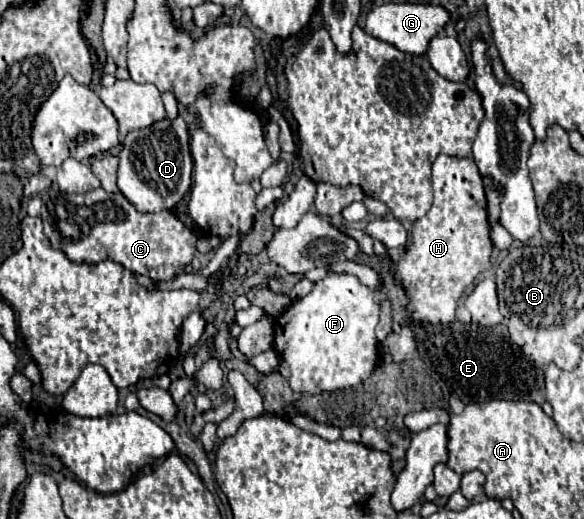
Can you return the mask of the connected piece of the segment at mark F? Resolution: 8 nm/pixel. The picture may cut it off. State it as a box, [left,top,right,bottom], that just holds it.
[273,273,379,393]

